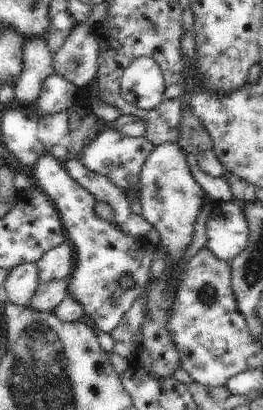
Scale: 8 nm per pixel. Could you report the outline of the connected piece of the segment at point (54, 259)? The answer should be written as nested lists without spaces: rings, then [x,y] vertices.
[[[64,237],[60,246],[48,250],[36,263],[38,270],[40,270],[39,284],[50,282],[50,280],[69,279],[72,270],[74,270],[74,258],[73,246],[68,238]]]

